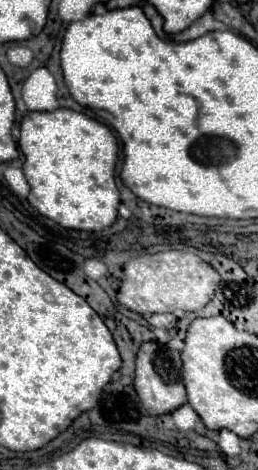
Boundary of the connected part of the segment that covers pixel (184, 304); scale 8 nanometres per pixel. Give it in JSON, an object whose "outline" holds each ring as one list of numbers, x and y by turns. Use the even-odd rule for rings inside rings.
{"outline":[[166,250,156,254,144,254,124,264,118,302,138,314,176,312,176,310,194,312,194,310,202,310,210,302,218,282,220,282,220,274,192,252]]}

